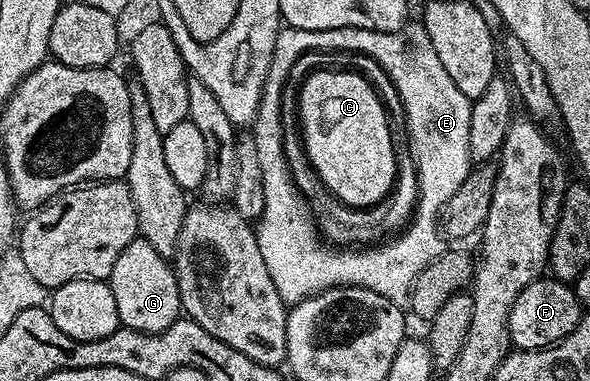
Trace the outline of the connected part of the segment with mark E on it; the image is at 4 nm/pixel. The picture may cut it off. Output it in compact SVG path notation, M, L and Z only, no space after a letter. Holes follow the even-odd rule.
M411 21L403 26L400 31L385 31L382 33L370 31L369 29L357 29L356 27L342 27L341 29L329 29L328 31L306 31L305 29L284 26L280 30L279 36L277 37L277 45L273 49L273 61L269 65L269 73L265 77L265 85L261 93L261 105L257 109L257 117L253 124L253 134L255 144L257 145L257 158L261 161L261 177L265 181L265 209L263 210L263 216L257 221L255 236L257 237L257 245L261 245L261 257L265 257L265 269L269 269L269 277L273 277L273 285L277 287L277 293L282 297L284 303L288 305L300 303L301 300L307 299L310 295L316 295L318 291L327 291L331 287L364 287L381 297L385 297L389 301L400 305L406 304L407 294L411 292L411 286L417 277L417 273L421 273L421 269L425 269L425 265L432 263L445 250L445 240L439 234L439 210L441 209L441 205L445 205L445 201L449 201L449 197L453 197L453 193L457 193L461 181L465 181L465 177L473 170L471 154L469 153L470 112L471 100L465 97L465 93L461 93L461 89L457 89L457 85L453 85L453 81L449 78L449 73L445 73L445 65L441 65L440 59L437 58L437 53L433 49L433 41L429 41L422 22L415 21L414 23L414 21ZM342 50L350 51L356 55L367 55L373 61L377 61L377 65L381 65L381 69L385 69L385 73L393 81L393 85L401 97L404 108L410 109L407 111L407 133L411 145L411 156L415 162L417 181L419 182L419 202L416 206L414 216L406 228L398 232L394 237L388 238L382 245L367 245L362 249L344 249L342 246L332 245L330 242L325 241L319 226L315 222L309 221L307 199L300 193L299 186L290 178L289 163L285 161L285 145L283 144L283 134L281 133L281 89L285 85L285 77L289 77L289 69L293 69L293 61L297 61L297 57L301 57L306 51L322 51L324 53L330 53L332 51L332 53L338 53Z

